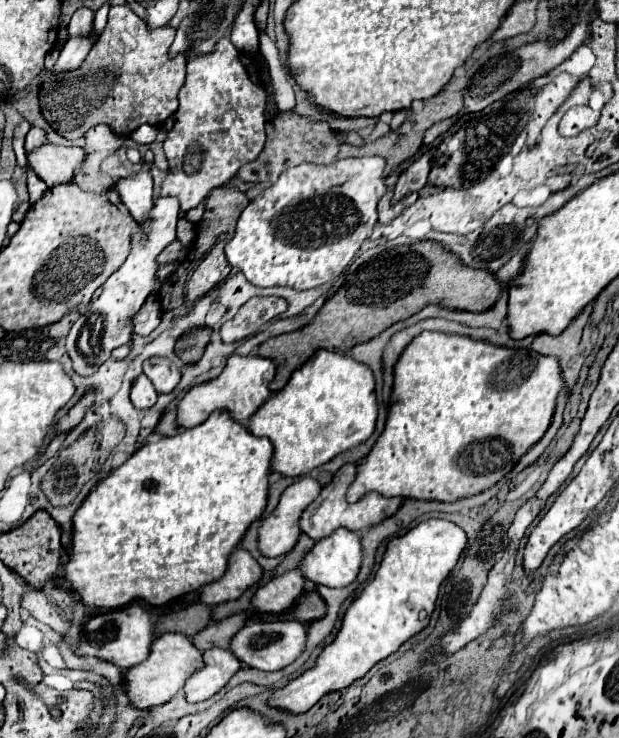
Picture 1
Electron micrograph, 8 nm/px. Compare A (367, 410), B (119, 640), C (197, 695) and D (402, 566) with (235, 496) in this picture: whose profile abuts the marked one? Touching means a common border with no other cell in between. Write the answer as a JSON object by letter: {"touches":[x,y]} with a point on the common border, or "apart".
{"A":{"touches":[268,439]},"B":{"touches":[122,606]},"C":"apart","D":"apart"}

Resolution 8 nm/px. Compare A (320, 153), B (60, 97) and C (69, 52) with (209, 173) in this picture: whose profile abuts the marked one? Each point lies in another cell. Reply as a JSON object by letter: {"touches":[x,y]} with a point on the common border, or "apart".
{"A":{"touches":[260,150]},"B":{"touches":[181,87]},"C":"apart"}

